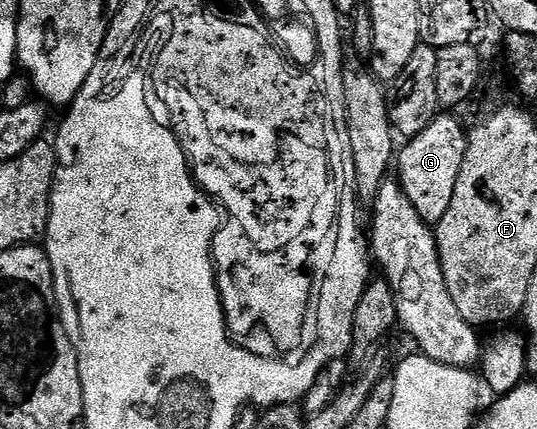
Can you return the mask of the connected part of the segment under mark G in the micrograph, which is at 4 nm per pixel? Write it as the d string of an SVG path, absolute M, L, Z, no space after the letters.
M450 112L439 113L438 117L424 128L415 138L405 143L406 147L396 154L396 178L401 182L402 190L412 200L412 208L420 212L424 221L437 224L448 212L448 204L452 204L452 192L456 192L456 176L460 176L460 164L464 164L467 131L462 131L460 123Z

